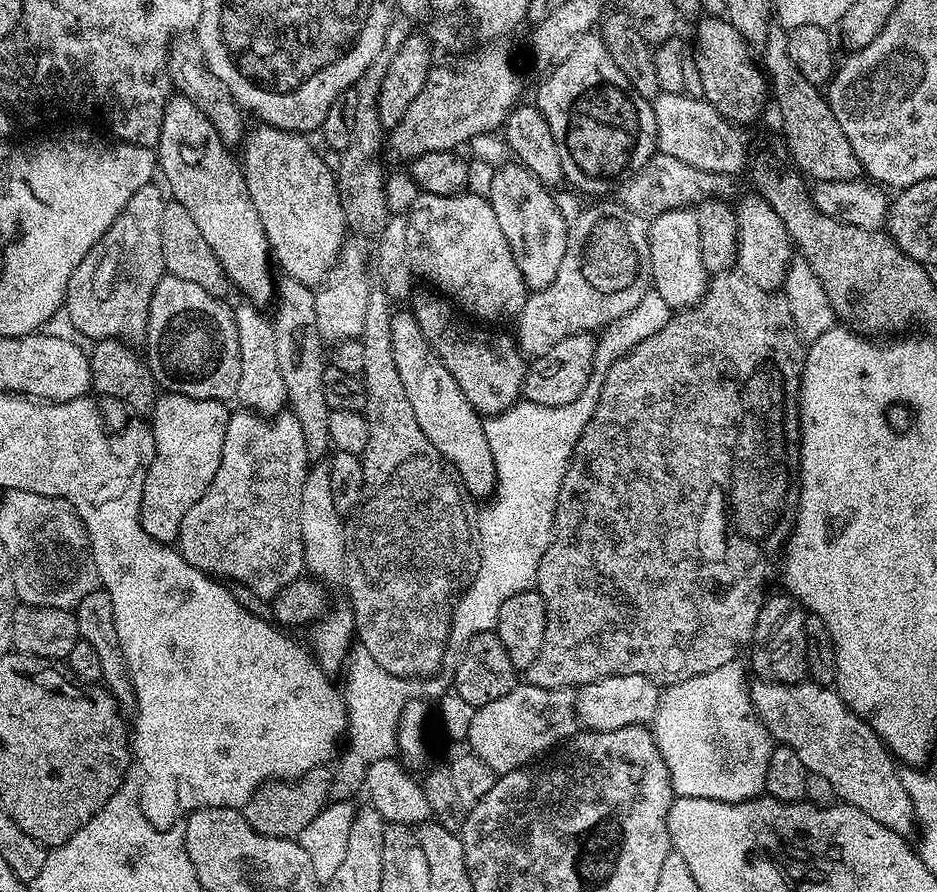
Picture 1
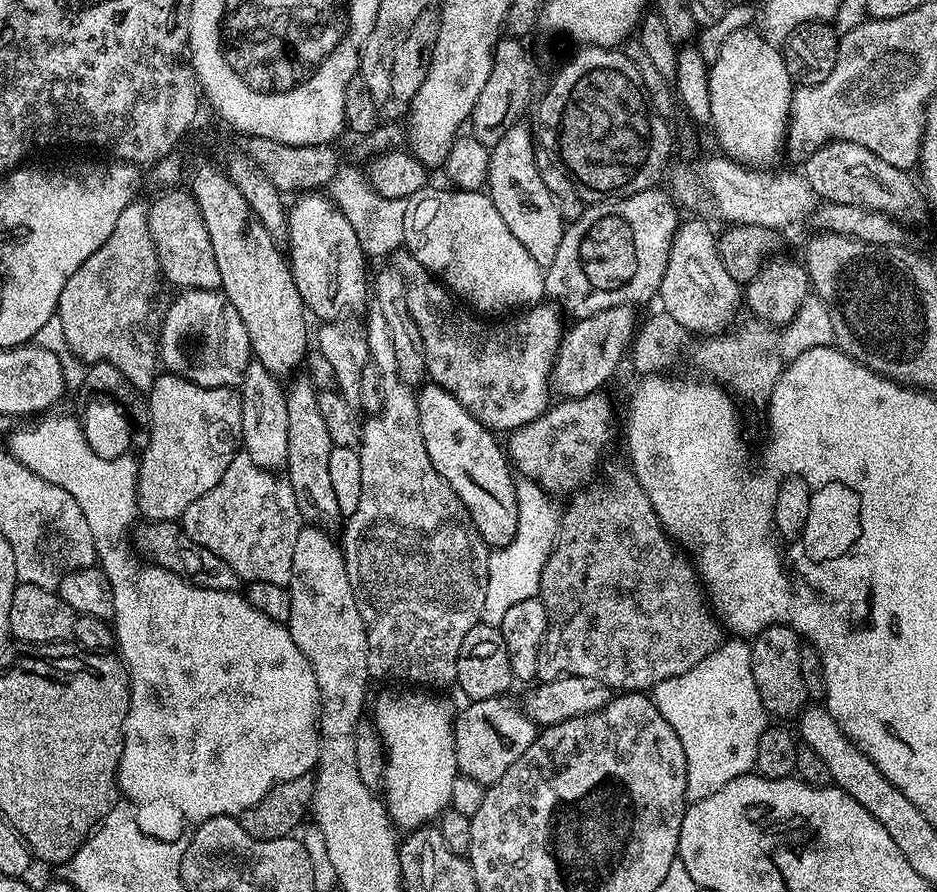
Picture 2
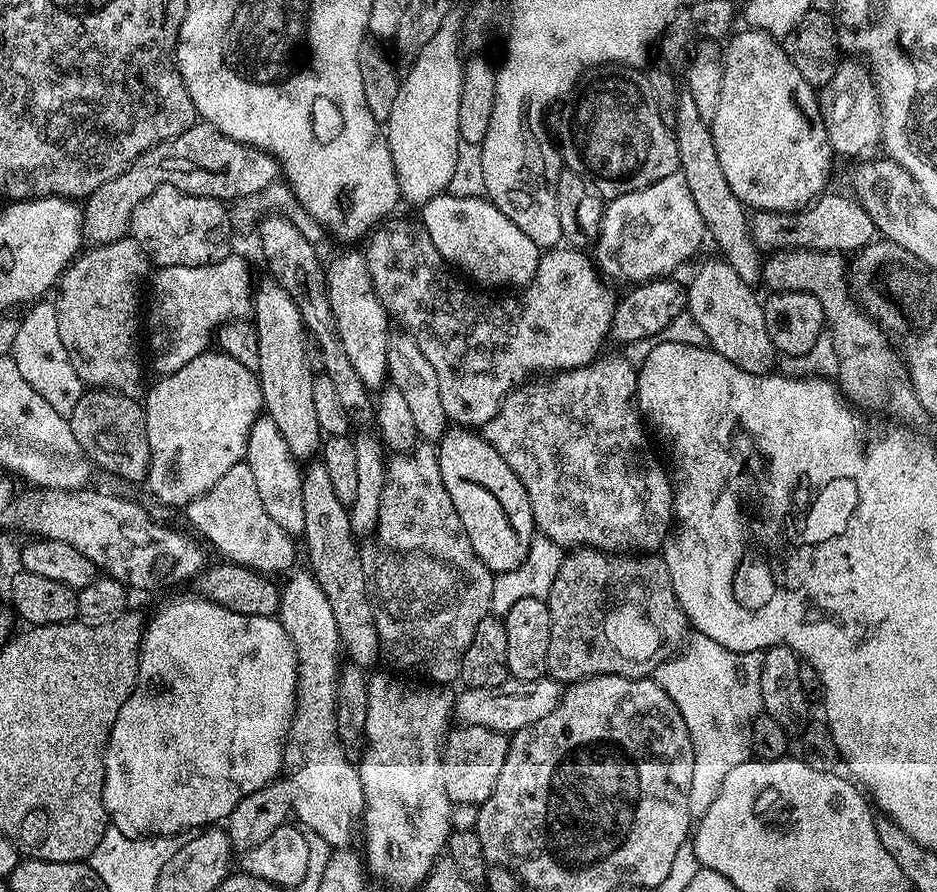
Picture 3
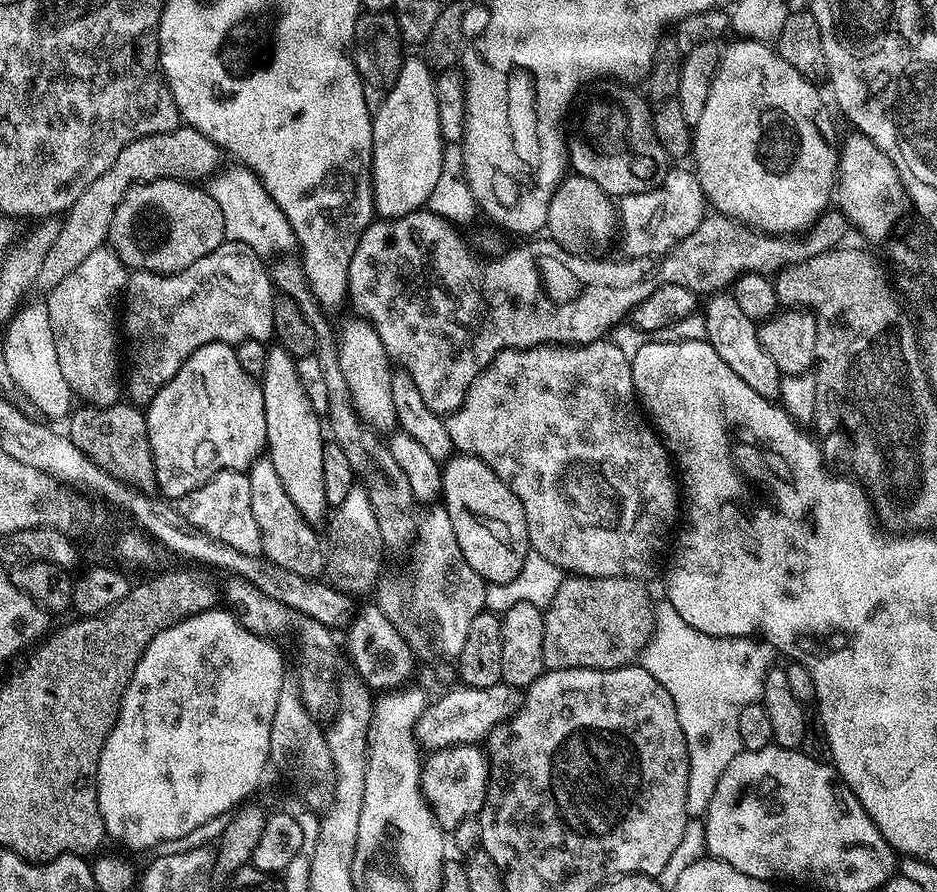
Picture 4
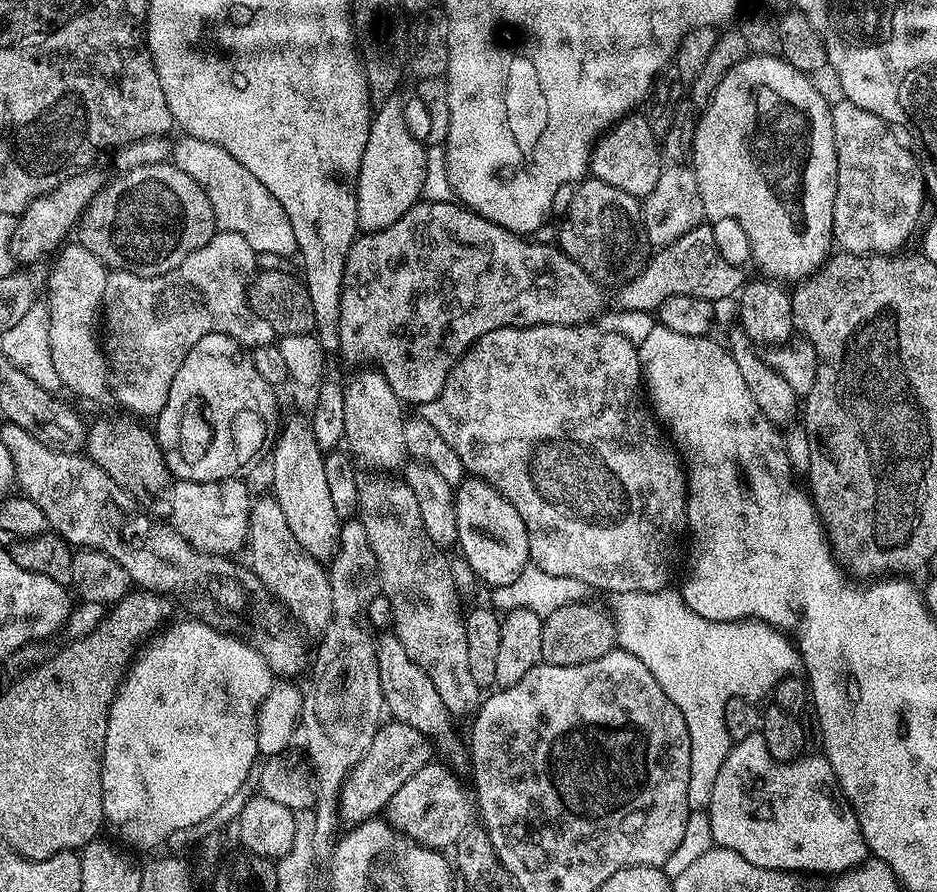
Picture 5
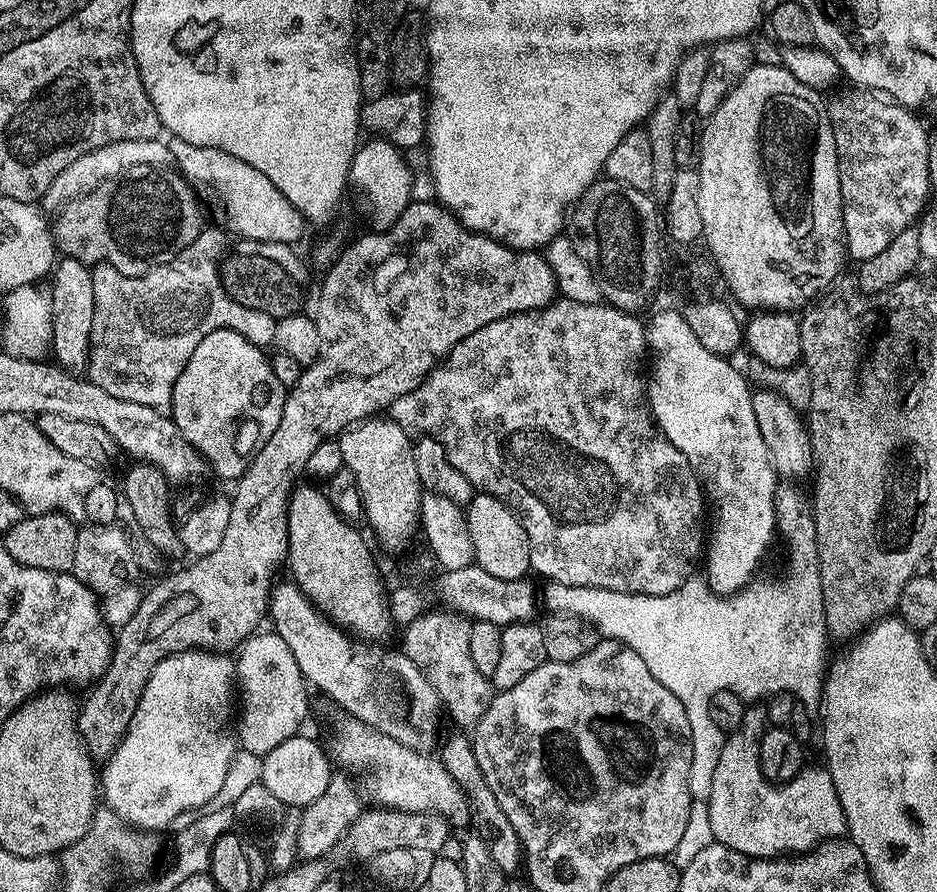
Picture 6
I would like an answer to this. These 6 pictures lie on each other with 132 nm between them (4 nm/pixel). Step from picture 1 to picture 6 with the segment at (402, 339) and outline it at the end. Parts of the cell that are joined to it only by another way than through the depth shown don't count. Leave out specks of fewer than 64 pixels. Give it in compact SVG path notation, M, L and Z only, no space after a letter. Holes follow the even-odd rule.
M483 494L473 495L466 506L470 539L474 541L475 567L494 574L494 578L503 580L523 580L529 575L530 542L522 522L498 498Z

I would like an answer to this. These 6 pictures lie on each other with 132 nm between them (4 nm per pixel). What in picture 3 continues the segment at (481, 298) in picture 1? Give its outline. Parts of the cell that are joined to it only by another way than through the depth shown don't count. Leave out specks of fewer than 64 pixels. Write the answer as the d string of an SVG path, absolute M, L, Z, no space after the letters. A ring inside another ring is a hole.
M441 194L427 200L419 212L419 223L423 224L438 254L453 269L461 268L470 279L500 288L503 284L526 286L534 278L542 249L526 238L491 200Z

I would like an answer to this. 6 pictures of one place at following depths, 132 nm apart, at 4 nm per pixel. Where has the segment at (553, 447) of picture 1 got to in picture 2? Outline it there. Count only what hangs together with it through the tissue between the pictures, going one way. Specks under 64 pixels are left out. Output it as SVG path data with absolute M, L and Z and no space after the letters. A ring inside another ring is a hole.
M516 480L516 501L518 502L518 530L505 548L489 551L488 581L484 599L483 623L499 626L506 610L526 598L537 598L540 594L540 579L546 566L546 558L556 544L560 529L561 509L556 509L557 501L532 480Z

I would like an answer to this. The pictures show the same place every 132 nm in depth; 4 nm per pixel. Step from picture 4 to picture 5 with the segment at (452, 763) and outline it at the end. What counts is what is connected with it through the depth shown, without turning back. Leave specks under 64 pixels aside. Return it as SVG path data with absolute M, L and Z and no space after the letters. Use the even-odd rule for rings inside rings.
M444 762L422 766L422 770L418 770L418 774L414 774L414 778L404 783L394 798L390 798L386 809L387 823L411 843L420 844L423 848L451 849L474 820L473 801L469 793L468 796L464 793L456 776L459 775Z

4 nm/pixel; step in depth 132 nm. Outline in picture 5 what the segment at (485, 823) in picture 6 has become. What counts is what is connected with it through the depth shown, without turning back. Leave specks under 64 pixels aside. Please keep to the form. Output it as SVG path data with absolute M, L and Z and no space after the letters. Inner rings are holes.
M384 634L376 645L378 670L381 672L381 686L384 691L384 707L393 721L414 726L422 735L432 741L435 751L440 752L449 768L453 770L467 769L470 764L470 752L458 737L452 736L453 717L448 715L446 706L442 706L442 698L438 698L438 690L434 690L434 682L420 669L418 662L406 654L406 646L398 642L395 634Z

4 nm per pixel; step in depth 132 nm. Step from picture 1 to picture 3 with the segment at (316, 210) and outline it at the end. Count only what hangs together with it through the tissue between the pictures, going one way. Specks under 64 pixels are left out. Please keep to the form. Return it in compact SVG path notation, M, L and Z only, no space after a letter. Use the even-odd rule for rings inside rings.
M359 251L344 252L341 256L334 257L329 264L327 261L326 289L336 323L336 333L342 342L342 350L346 350L346 358L350 358L350 366L354 366L354 374L358 374L358 378L370 390L385 387L388 380L386 350L390 335L390 317L377 298L376 291L372 289L368 267Z

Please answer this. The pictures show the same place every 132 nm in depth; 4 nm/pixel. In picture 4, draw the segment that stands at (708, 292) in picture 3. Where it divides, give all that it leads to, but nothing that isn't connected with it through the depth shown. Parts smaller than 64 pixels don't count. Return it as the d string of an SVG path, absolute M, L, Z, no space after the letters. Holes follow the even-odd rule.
M716 294L709 300L712 301L704 312L703 332L708 344L718 350L718 358L722 358L722 362L726 362L726 366L730 366L730 370L734 370L734 374L738 374L738 378L750 386L750 390L758 390L762 398L775 401L780 395L781 375L778 366L774 366L774 358L770 358L770 354L766 354L758 342L757 321L742 314L742 309L731 294Z

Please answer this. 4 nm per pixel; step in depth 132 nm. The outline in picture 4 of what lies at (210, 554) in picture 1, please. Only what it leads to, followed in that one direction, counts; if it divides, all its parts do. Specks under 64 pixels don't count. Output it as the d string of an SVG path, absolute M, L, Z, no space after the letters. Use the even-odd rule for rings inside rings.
M247 471L215 472L202 486L179 497L178 504L181 516L179 519L189 529L202 532L212 540L222 542L242 554L261 555L262 538L258 522L254 522L254 510L250 510L250 478Z

